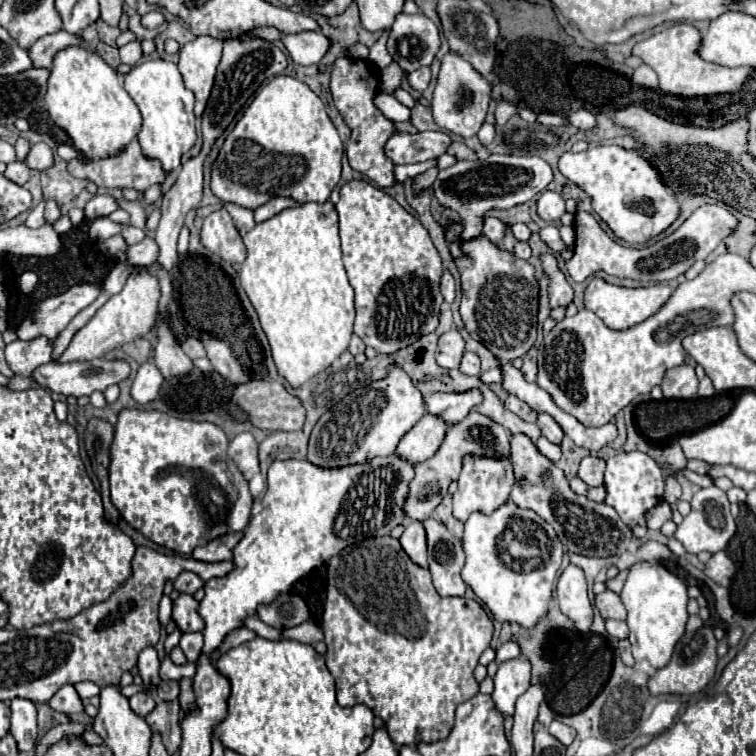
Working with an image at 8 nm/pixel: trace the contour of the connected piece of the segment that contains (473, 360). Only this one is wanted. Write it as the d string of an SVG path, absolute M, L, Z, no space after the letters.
M465 353L461 359L461 367L459 367L465 375L479 375L479 357L475 353Z

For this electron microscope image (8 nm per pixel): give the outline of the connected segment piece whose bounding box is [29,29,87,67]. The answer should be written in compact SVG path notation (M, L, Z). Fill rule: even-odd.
M59 31L59 33L53 33L53 35L47 35L43 39L39 39L31 49L29 49L29 55L33 59L33 67L51 67L53 63L53 57L69 47L69 45L87 45L85 39L81 35L71 35L67 31Z

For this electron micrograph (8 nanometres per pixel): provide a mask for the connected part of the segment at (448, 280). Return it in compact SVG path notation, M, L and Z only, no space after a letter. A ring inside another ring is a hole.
M445 271L443 273L443 277L441 277L440 281L440 289L441 293L443 293L443 297L445 297L445 303L453 303L453 299L455 299L455 279L449 271Z

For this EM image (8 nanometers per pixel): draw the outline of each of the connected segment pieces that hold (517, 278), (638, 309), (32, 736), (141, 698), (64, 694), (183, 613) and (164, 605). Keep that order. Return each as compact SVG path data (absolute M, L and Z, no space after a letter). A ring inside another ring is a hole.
M447 221L443 227L443 235L447 241L447 247L455 259L455 265L461 273L461 319L465 323L465 329L469 335L477 341L483 339L483 345L491 353L501 353L503 359L515 359L523 357L535 343L537 339L537 307L539 307L539 287L535 279L535 267L529 265L527 261L521 261L515 257L515 253L509 253L507 249L501 249L497 243L491 243L483 233L477 235L475 239L459 239L463 233L461 223L451 223Z
M593 279L587 289L585 289L585 307L589 311L593 311L597 317L601 317L601 321L615 331L625 331L629 327L635 327L639 323L643 323L645 319L649 319L651 315L655 315L655 311L659 311L659 307L663 307L663 303L667 303L667 299L671 297L673 287L667 285L651 285L651 287L641 287L641 289L625 289L625 287L617 287L617 285L609 285L603 279Z
M29 699L11 701L11 735L19 751L33 751L37 739L37 707Z
M135 693L131 699L129 699L129 703L131 703L131 709L137 713L137 715L141 715L141 717L145 717L145 715L149 715L153 709L155 709L155 699L153 699L153 695L147 695L147 693Z
M63 685L51 699L49 699L49 707L53 711L61 711L61 713L79 713L83 711L83 705L81 705L81 699L75 691L73 685Z
M181 593L173 603L173 619L183 633L187 631L203 631L203 617L199 615L199 601L191 595Z
M167 595L161 599L161 605L159 605L159 621L163 627L167 627L167 623L171 621L171 599Z

